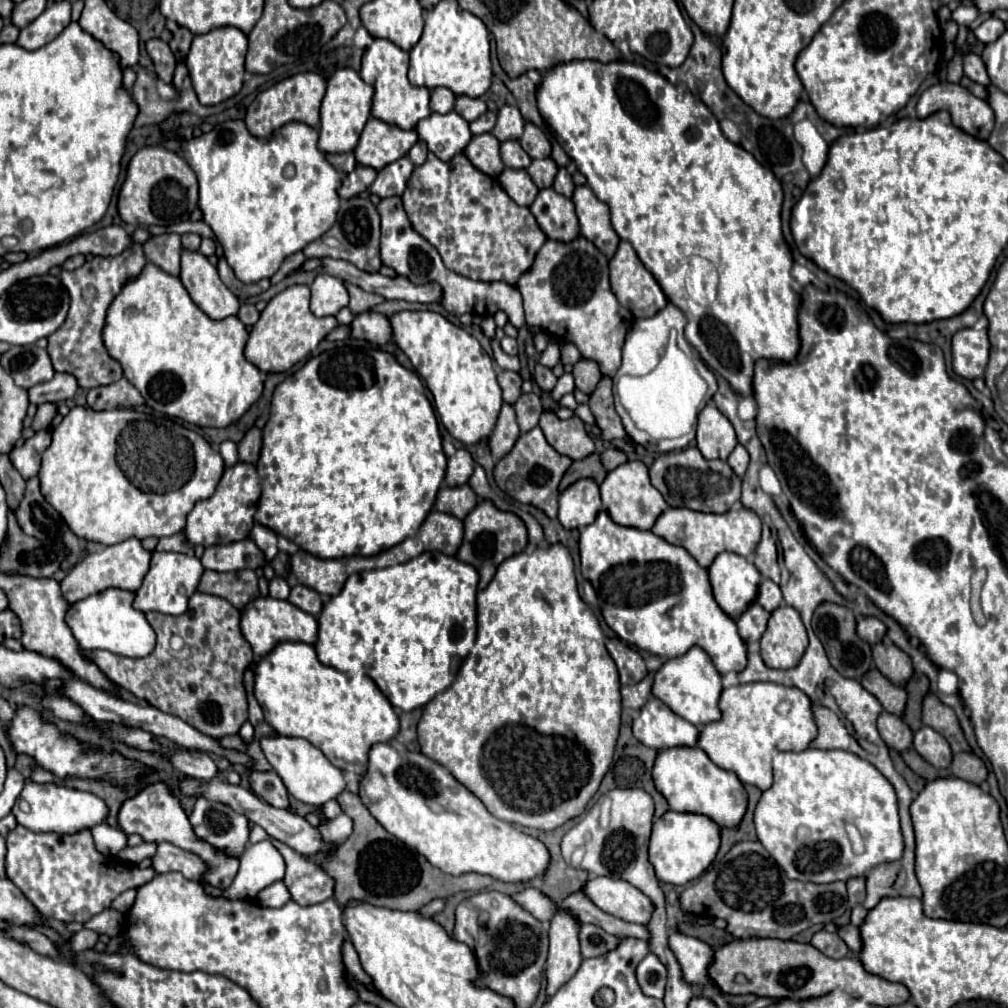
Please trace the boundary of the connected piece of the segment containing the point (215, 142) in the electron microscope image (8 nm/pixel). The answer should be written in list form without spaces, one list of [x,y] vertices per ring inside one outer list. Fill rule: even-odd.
[[[237,119],[225,121],[211,133],[183,143],[185,159],[199,179],[199,209],[203,211],[203,221],[213,229],[215,241],[221,245],[223,255],[239,281],[257,283],[265,277],[273,277],[285,257],[301,251],[307,243],[319,239],[333,227],[339,211],[337,189],[341,177],[319,151],[317,135],[317,129],[295,121],[279,127],[271,139],[257,139],[247,133],[243,121]],[[287,163],[293,163],[297,169],[293,179],[283,177]]]

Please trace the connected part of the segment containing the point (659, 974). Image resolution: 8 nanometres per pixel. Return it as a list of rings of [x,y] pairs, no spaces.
[[[649,953],[639,965],[637,965],[637,981],[643,989],[643,993],[663,999],[665,995],[665,981],[667,981],[667,969],[659,961],[655,953]]]

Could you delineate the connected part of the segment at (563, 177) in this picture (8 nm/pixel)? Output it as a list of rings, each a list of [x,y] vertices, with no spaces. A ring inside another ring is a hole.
[[[561,167],[561,169],[559,169],[559,173],[557,173],[557,177],[555,177],[555,183],[553,183],[553,189],[555,189],[557,193],[565,195],[565,197],[571,197],[571,195],[573,195],[575,185],[573,185],[571,175],[567,173],[567,169],[565,169],[565,167]]]

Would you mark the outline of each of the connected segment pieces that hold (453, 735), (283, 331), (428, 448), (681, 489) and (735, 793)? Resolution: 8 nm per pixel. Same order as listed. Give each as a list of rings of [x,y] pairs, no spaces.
[[[557,543],[549,547],[537,547],[531,555],[519,553],[515,557],[509,557],[507,561],[503,561],[503,565],[499,565],[493,581],[477,595],[477,641],[471,653],[467,655],[461,671],[457,673],[457,679],[443,693],[435,695],[425,705],[423,717],[419,721],[419,745],[423,755],[443,765],[461,785],[465,785],[475,797],[479,797],[483,805],[489,809],[489,813],[493,813],[497,819],[521,827],[551,831],[561,827],[569,819],[579,817],[585,811],[587,803],[597,793],[605,773],[613,763],[619,725],[621,725],[621,693],[619,693],[617,665],[605,649],[605,637],[597,617],[577,593],[573,559],[569,551],[561,543]]]
[[[291,285],[279,295],[275,295],[269,305],[263,309],[261,319],[253,325],[245,357],[257,369],[265,373],[283,373],[313,353],[333,329],[337,327],[335,317],[315,317],[309,309],[309,287],[305,285]]]
[[[337,347],[333,351],[325,351],[317,357],[311,357],[299,371],[295,371],[281,385],[277,385],[273,393],[271,415],[263,429],[263,449],[257,463],[257,473],[263,479],[263,493],[259,499],[259,509],[255,513],[255,521],[291,539],[297,547],[301,547],[303,551],[319,559],[341,559],[351,555],[371,557],[389,547],[399,545],[409,537],[415,537],[415,533],[419,531],[419,525],[425,521],[425,517],[433,509],[435,495],[445,479],[445,467],[447,467],[447,457],[441,447],[437,417],[417,373],[405,369],[403,365],[397,363],[397,359],[391,353],[385,353],[381,349]]]
[[[697,447],[659,455],[649,469],[651,485],[665,497],[669,507],[685,507],[701,513],[725,513],[741,497],[741,479],[725,461],[709,461]]]
[[[673,747],[659,751],[653,767],[653,781],[667,799],[671,811],[705,815],[721,829],[737,827],[747,811],[747,793],[739,777],[717,767],[699,747]]]

